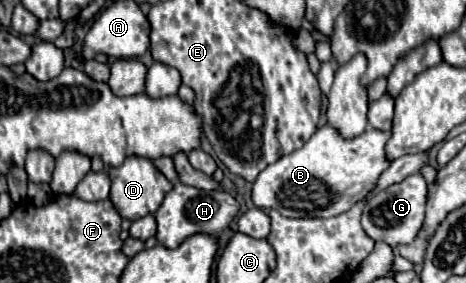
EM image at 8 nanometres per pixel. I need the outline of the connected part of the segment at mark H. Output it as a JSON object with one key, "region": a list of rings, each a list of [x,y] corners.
{"region":[[[174,183],[172,191],[166,193],[162,205],[154,213],[158,221],[158,243],[166,247],[178,247],[186,237],[194,233],[210,233],[218,235],[234,217],[238,215],[238,201],[226,191],[204,191],[198,187]]]}

